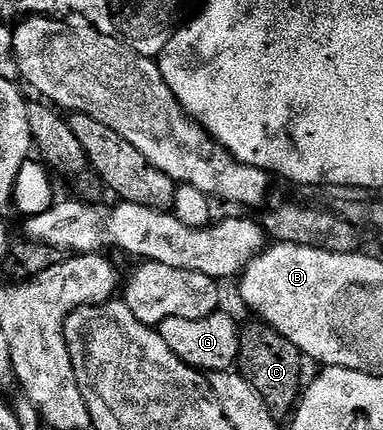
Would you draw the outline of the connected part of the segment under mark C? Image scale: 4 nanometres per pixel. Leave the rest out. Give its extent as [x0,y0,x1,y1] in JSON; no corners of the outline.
[241,323,304,413]

